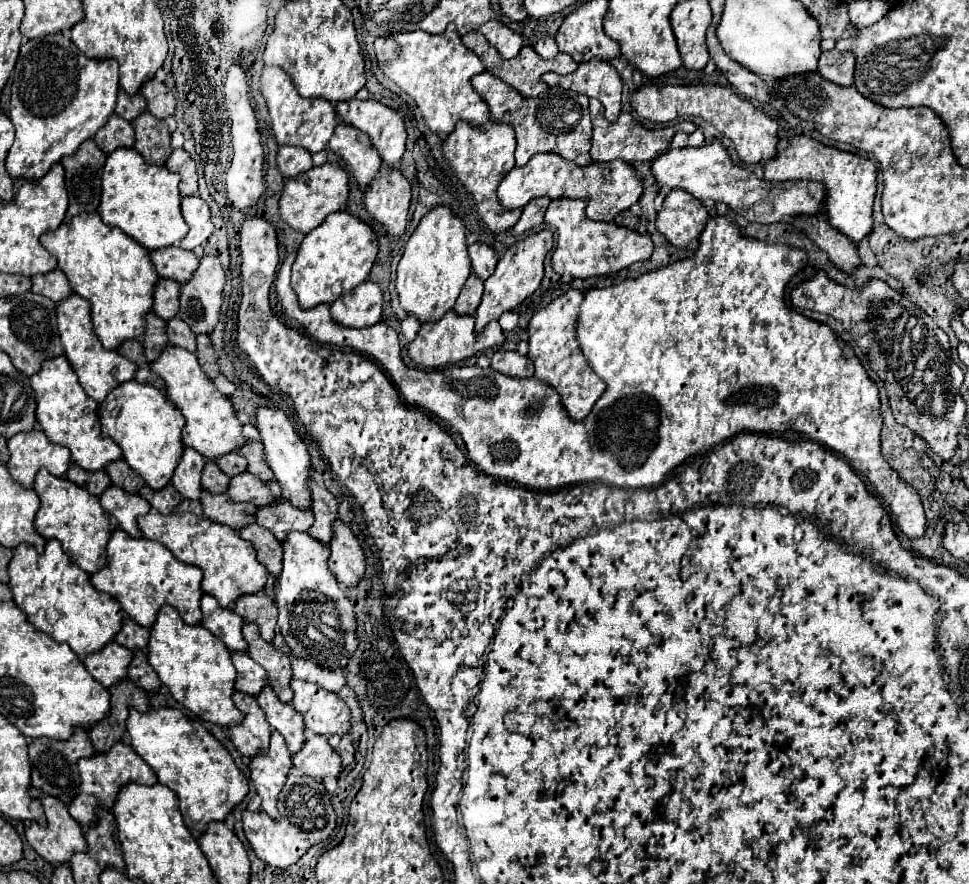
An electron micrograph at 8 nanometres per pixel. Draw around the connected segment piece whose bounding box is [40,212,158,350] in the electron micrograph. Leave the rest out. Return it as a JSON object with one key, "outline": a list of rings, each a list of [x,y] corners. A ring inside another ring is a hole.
{"outline":[[[96,212],[74,216],[72,222],[44,232],[40,244],[58,258],[58,268],[66,274],[72,292],[92,304],[94,334],[106,350],[116,350],[126,338],[142,340],[144,316],[152,308],[152,288],[158,280],[144,246],[120,228],[104,224]]]}

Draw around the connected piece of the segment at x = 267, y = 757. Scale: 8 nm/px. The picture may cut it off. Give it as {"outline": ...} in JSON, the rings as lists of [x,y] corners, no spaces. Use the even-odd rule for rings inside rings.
{"outline":[[[272,732],[268,750],[262,750],[256,756],[252,756],[250,766],[248,766],[250,780],[262,798],[262,810],[268,812],[272,818],[280,816],[276,810],[276,798],[292,766],[290,756],[292,754],[288,752],[282,736],[278,732]]]}

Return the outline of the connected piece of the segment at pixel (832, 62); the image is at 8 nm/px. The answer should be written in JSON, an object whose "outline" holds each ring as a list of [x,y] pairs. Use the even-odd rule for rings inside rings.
{"outline":[[[836,48],[830,52],[822,52],[818,62],[818,72],[834,84],[850,86],[854,78],[854,54],[840,52]]]}

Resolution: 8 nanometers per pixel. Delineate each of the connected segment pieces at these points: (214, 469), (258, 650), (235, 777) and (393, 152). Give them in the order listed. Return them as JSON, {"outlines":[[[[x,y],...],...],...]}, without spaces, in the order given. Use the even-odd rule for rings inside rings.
{"outlines":[[[[208,460],[204,464],[204,470],[202,470],[202,488],[208,490],[208,492],[224,492],[226,486],[228,486],[228,476],[212,462]]],[[[244,624],[242,628],[244,640],[248,642],[248,654],[268,672],[268,686],[274,688],[278,698],[282,702],[292,700],[292,690],[290,690],[290,678],[292,678],[292,668],[288,662],[288,656],[262,640],[258,626],[256,624]]],[[[160,706],[148,712],[130,708],[126,730],[130,734],[130,746],[156,772],[158,782],[178,794],[180,812],[194,838],[200,836],[210,820],[224,820],[248,794],[246,778],[234,764],[230,752],[204,726],[198,726],[196,732],[192,720],[180,708]]],[[[356,98],[338,102],[334,108],[344,124],[354,126],[370,136],[386,166],[394,166],[402,158],[406,146],[406,128],[402,118],[392,108],[376,100]]]]}

